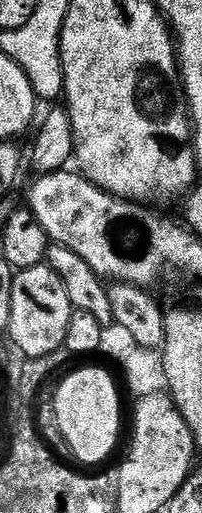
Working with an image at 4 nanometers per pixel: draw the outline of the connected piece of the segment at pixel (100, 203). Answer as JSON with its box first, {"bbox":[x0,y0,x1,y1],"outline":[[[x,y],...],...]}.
{"bbox":[28,168,119,257],"outline":[[[70,168],[54,171],[53,174],[38,174],[30,186],[28,209],[40,220],[51,243],[76,252],[76,256],[87,257],[86,238],[110,227],[110,214],[118,209],[119,199],[94,185],[81,173],[73,174]]]}

